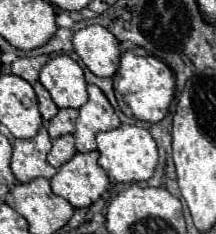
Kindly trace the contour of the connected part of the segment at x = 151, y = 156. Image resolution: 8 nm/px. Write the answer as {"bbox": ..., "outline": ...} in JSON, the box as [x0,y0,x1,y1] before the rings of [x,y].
{"bbox":[97,124,157,182],"outline":[[[121,124],[115,130],[97,134],[97,150],[99,150],[99,166],[107,172],[109,178],[117,182],[145,182],[153,176],[157,166],[157,144],[147,128]]]}

